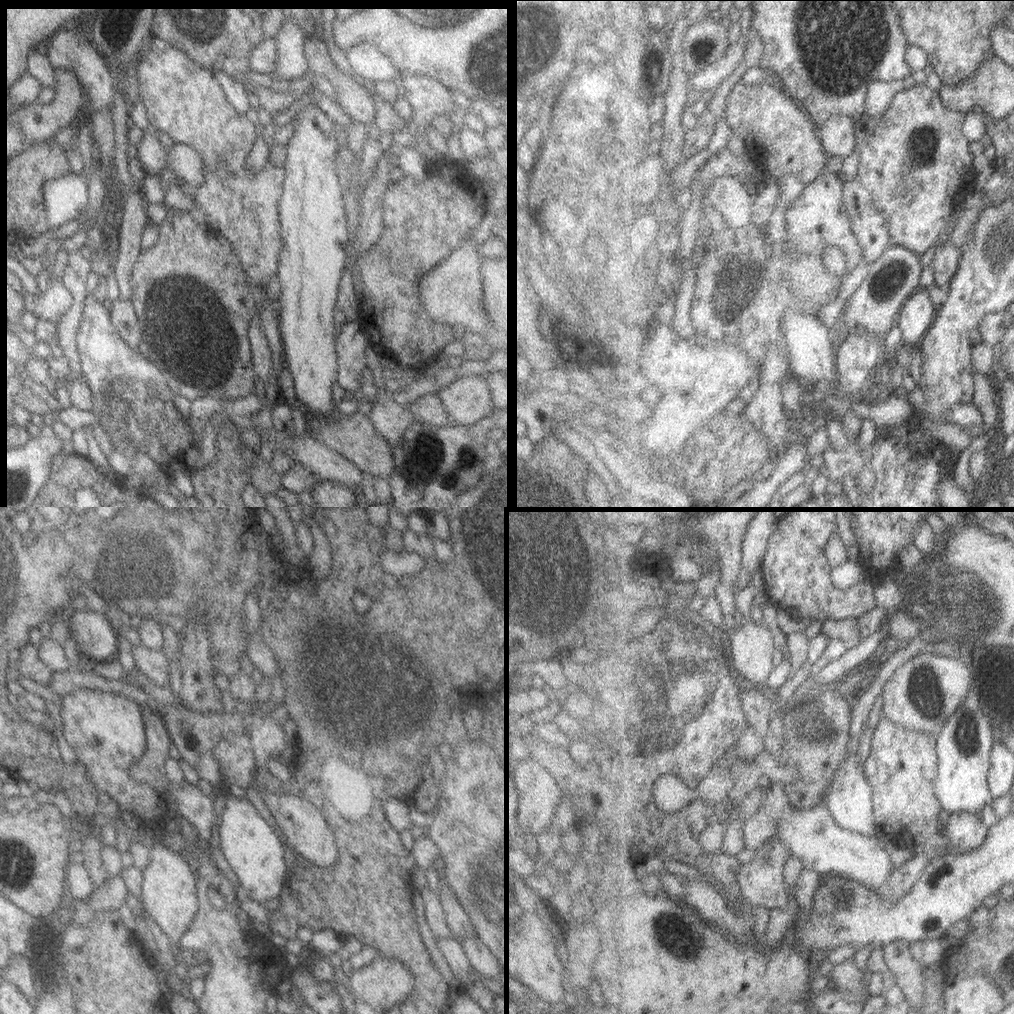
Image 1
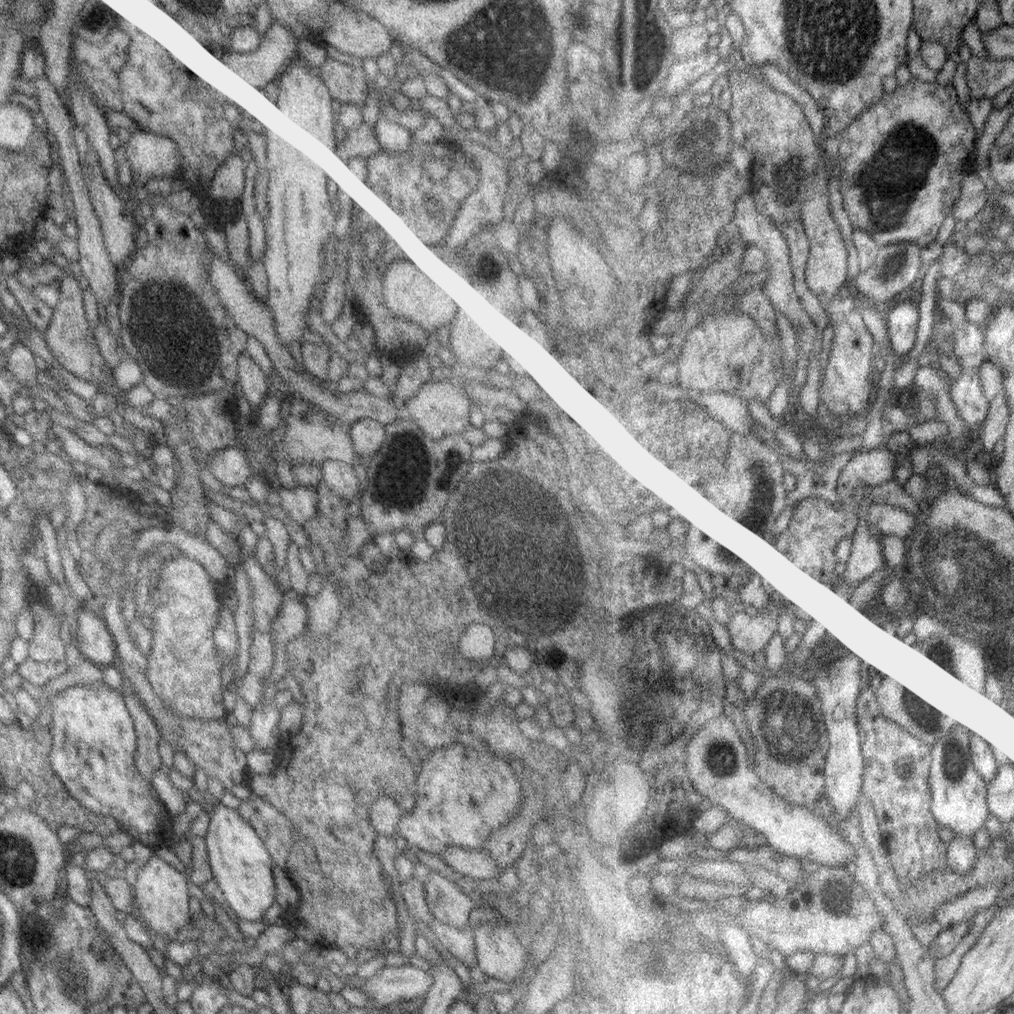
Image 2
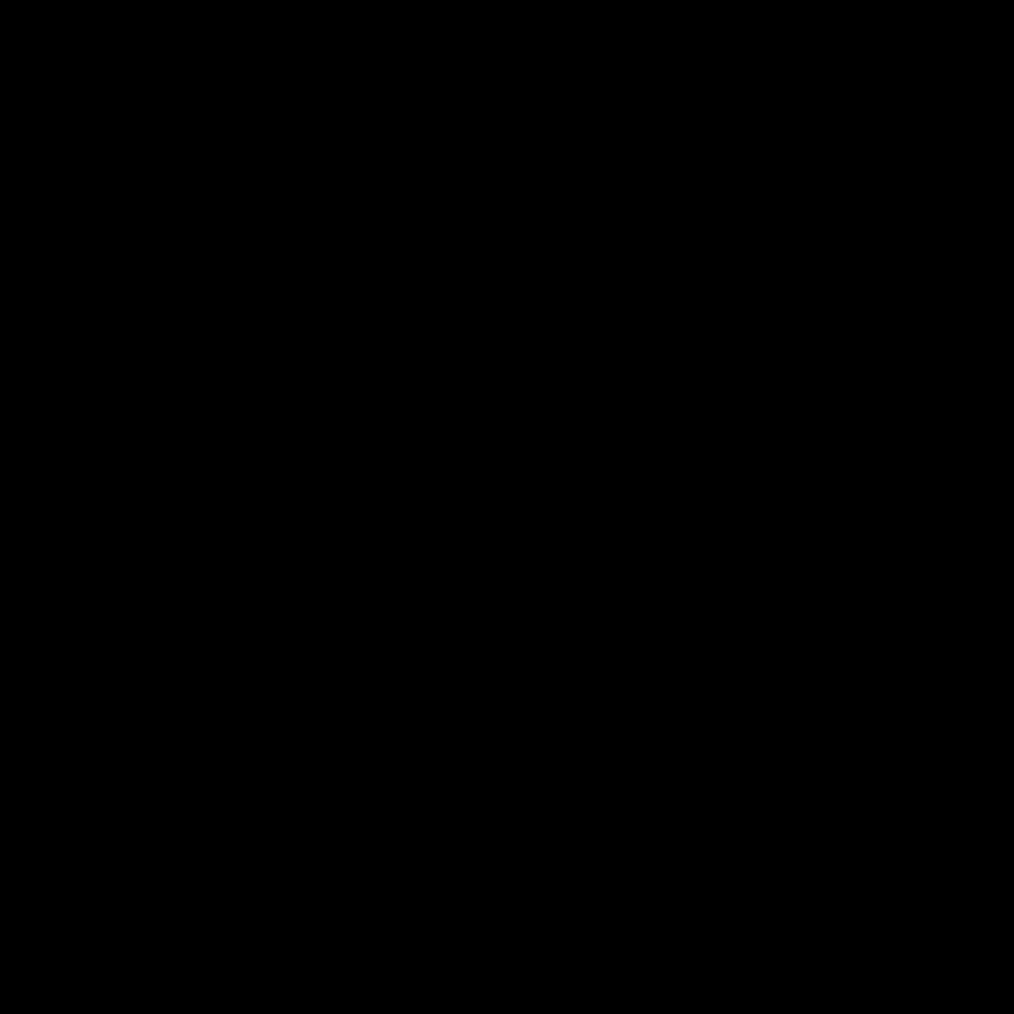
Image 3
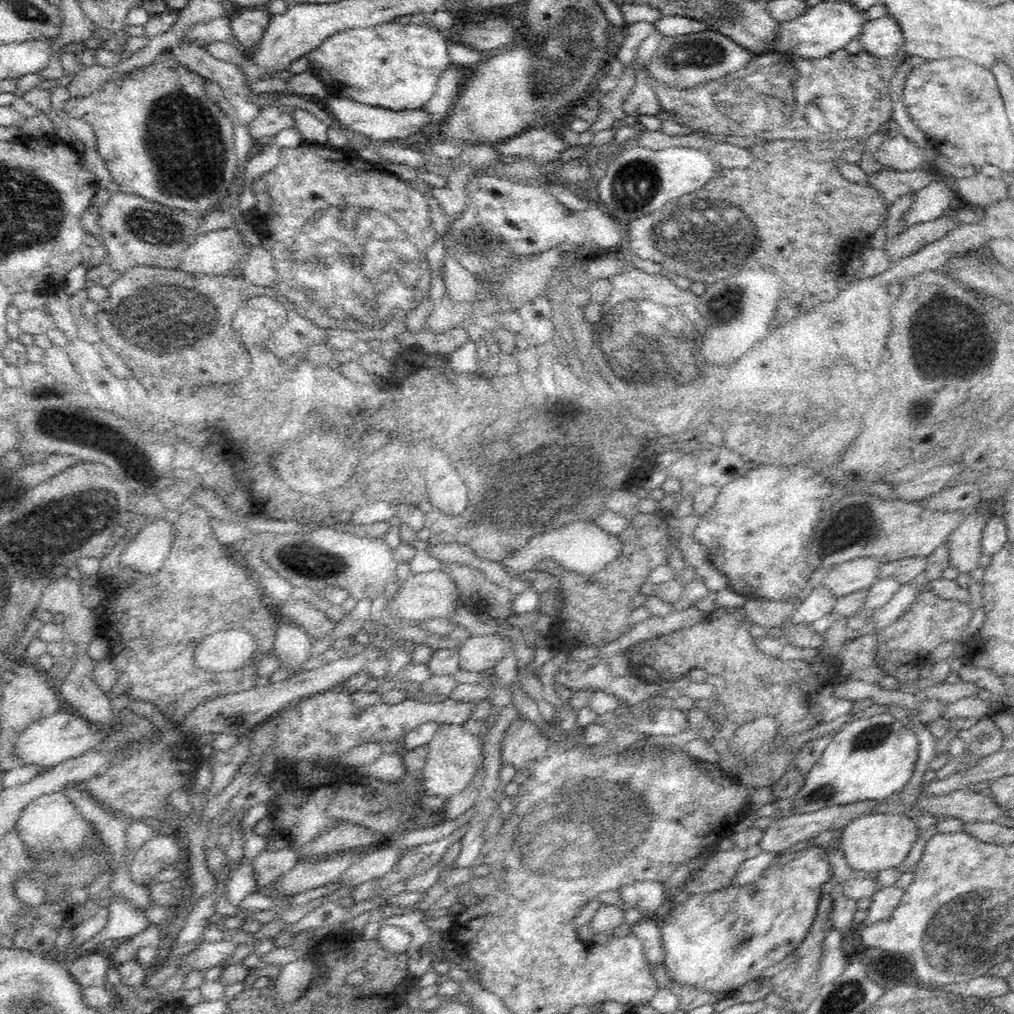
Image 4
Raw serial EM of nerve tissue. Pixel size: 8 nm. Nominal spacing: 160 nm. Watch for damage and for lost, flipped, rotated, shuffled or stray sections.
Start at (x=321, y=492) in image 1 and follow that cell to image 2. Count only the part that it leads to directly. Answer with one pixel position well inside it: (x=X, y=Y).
(x=299, y=503)

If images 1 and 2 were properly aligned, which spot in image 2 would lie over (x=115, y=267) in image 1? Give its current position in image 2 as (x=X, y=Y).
(x=98, y=271)

